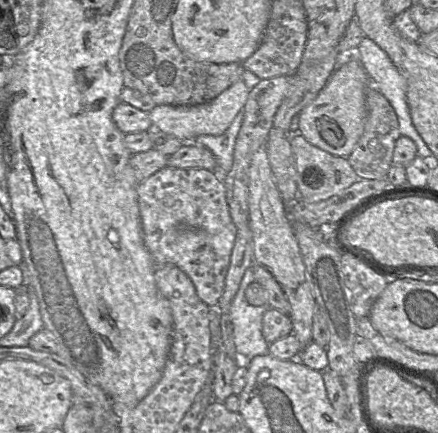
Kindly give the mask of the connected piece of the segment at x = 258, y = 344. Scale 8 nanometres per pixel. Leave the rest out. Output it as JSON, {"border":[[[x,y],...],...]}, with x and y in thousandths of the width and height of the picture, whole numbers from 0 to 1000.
{"border":[[[568,617],[555,635],[523,716],[539,815],[559,836],[582,822],[614,818],[614,794],[598,771],[598,739],[603,723],[616,709],[612,704],[575,707],[564,697],[559,670],[575,651],[580,640]]]}

